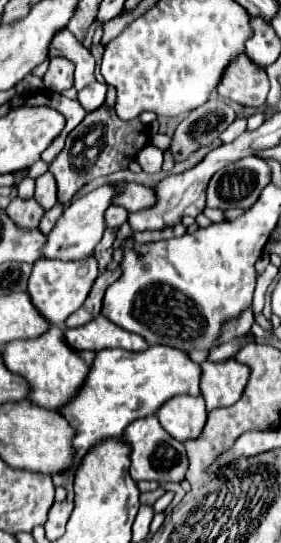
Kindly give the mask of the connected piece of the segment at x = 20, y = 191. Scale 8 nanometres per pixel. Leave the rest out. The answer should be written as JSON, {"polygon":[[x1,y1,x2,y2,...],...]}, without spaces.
{"polygon":[[25,177,25,179,17,185,17,195,19,195,21,199,31,199,31,197,33,197,33,189,35,189,35,181,29,179,29,177]]}

